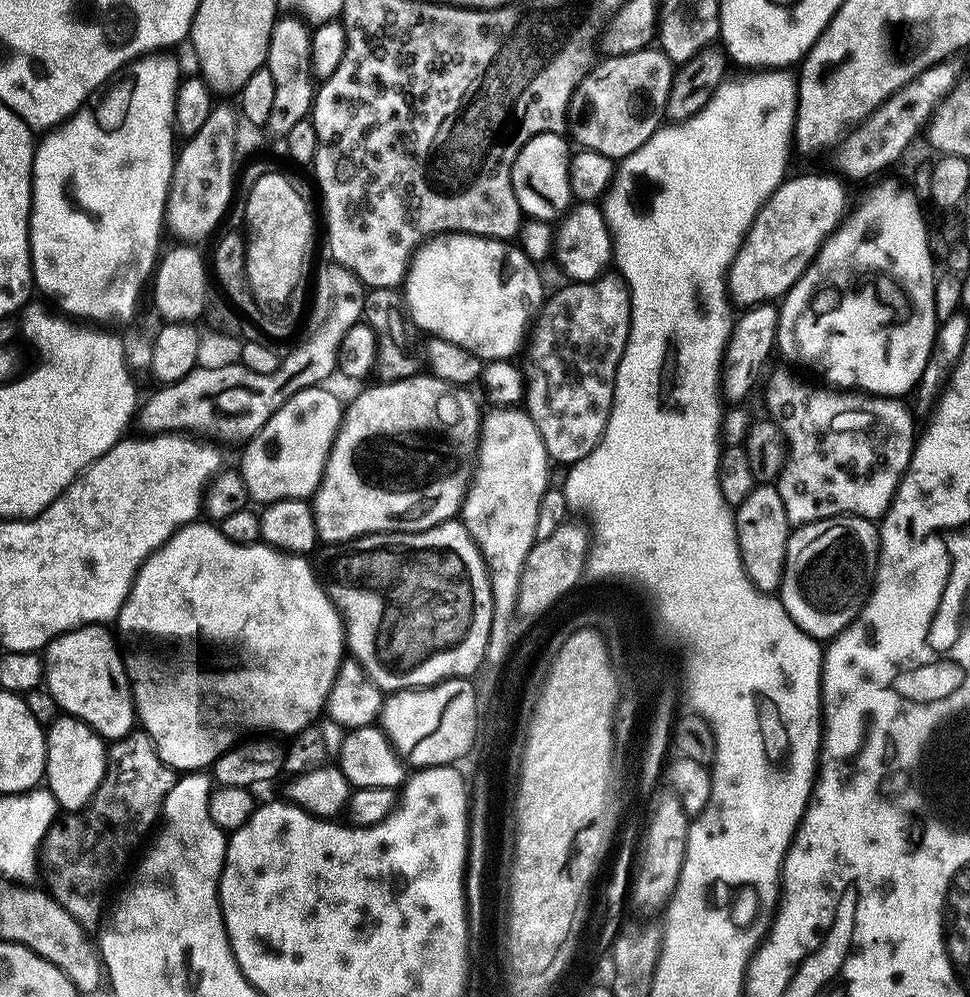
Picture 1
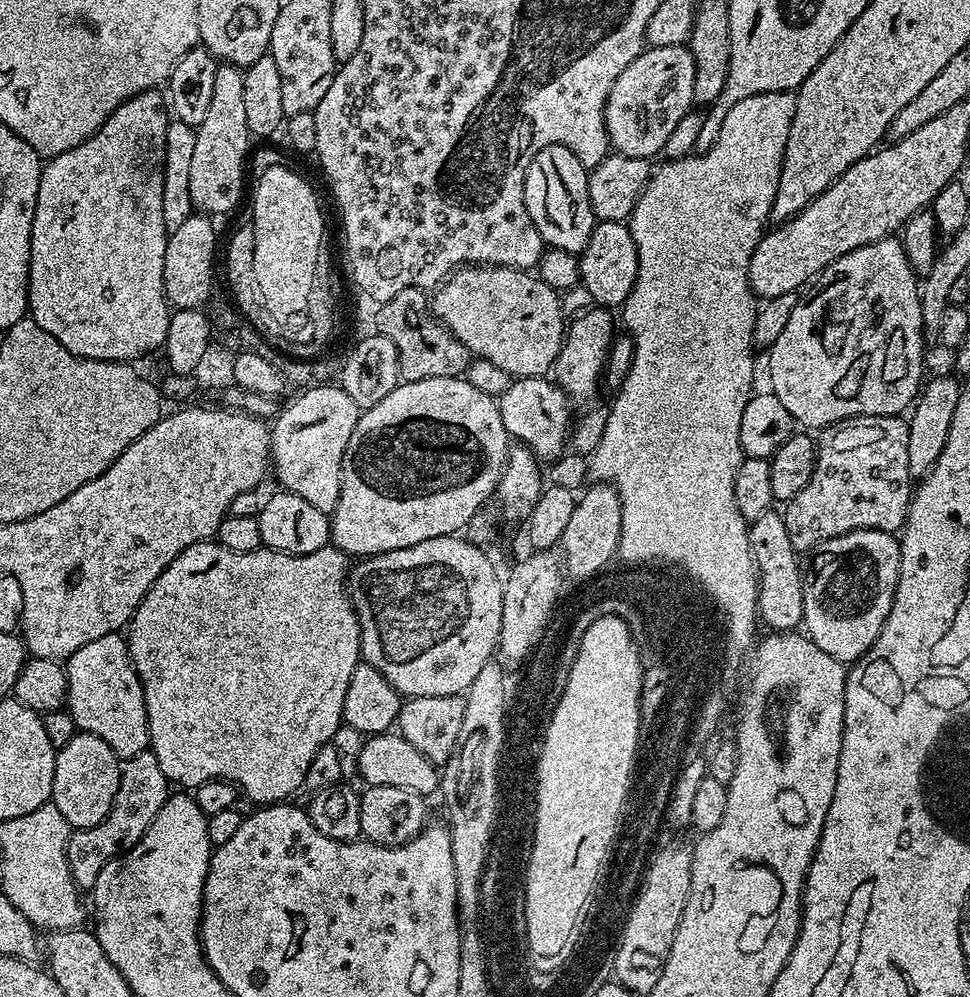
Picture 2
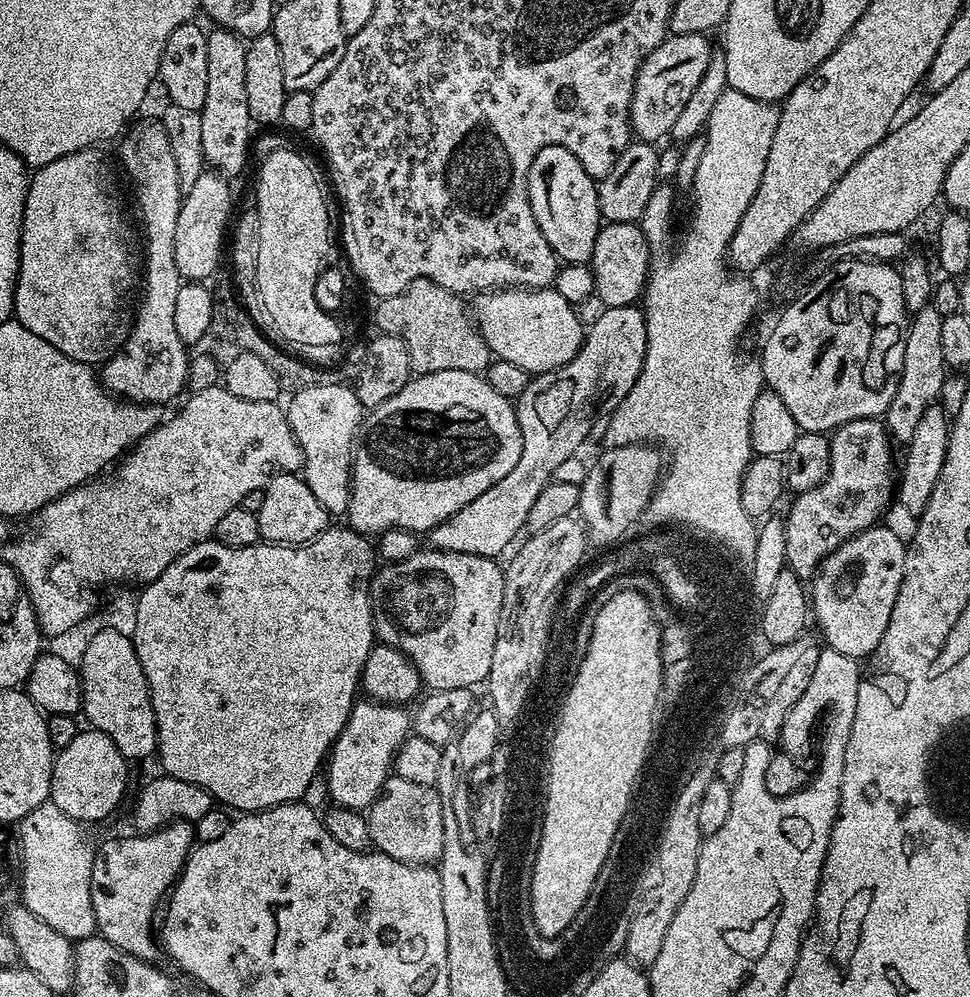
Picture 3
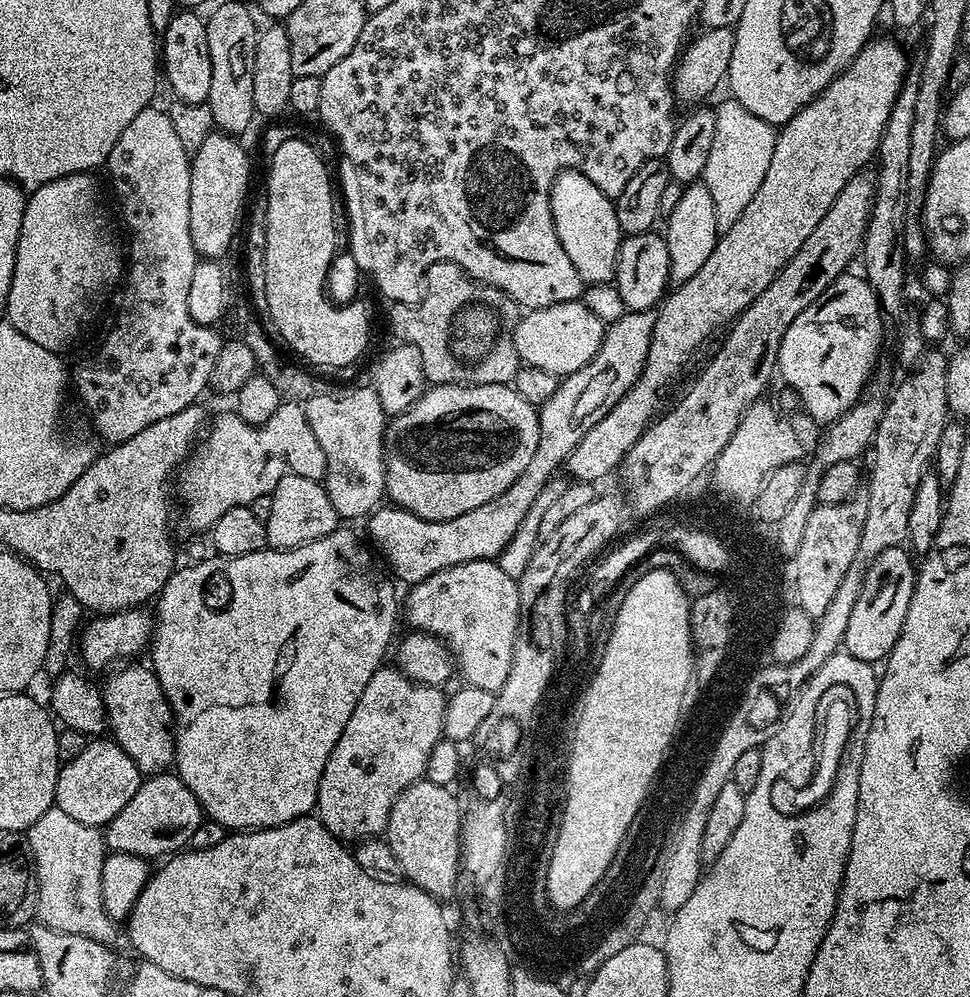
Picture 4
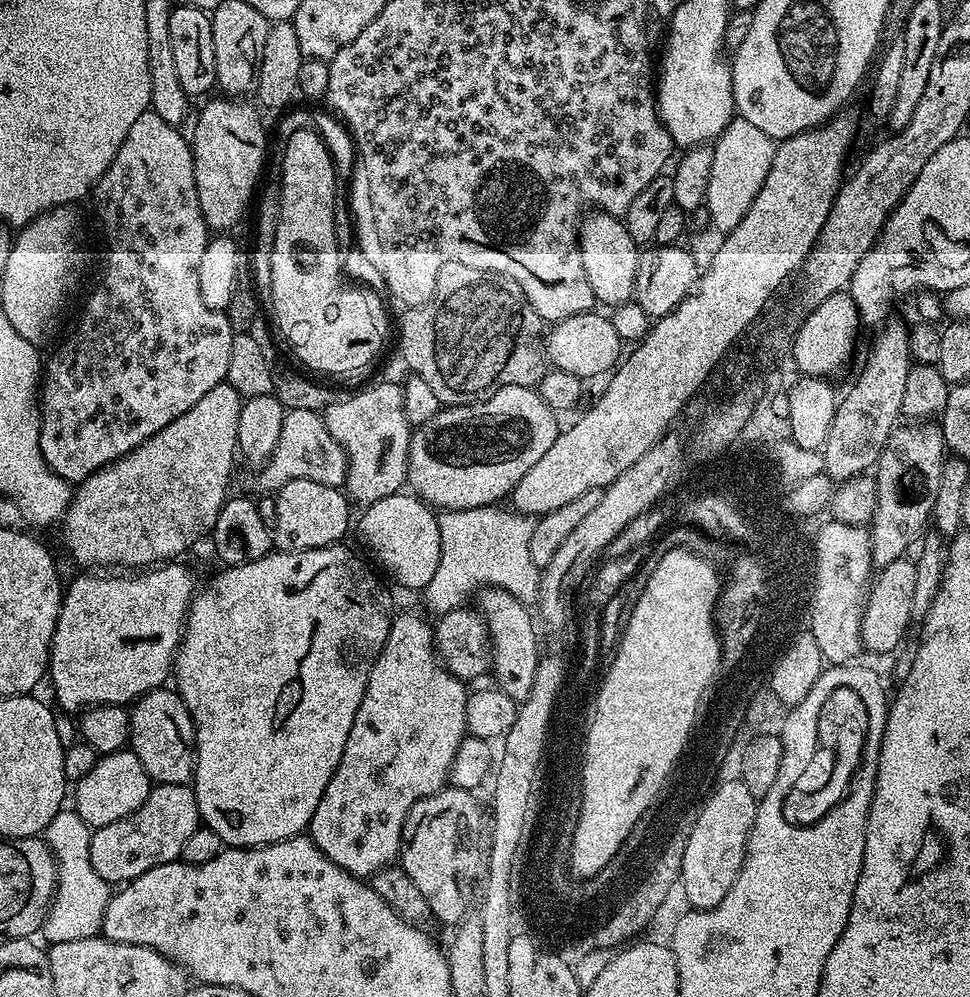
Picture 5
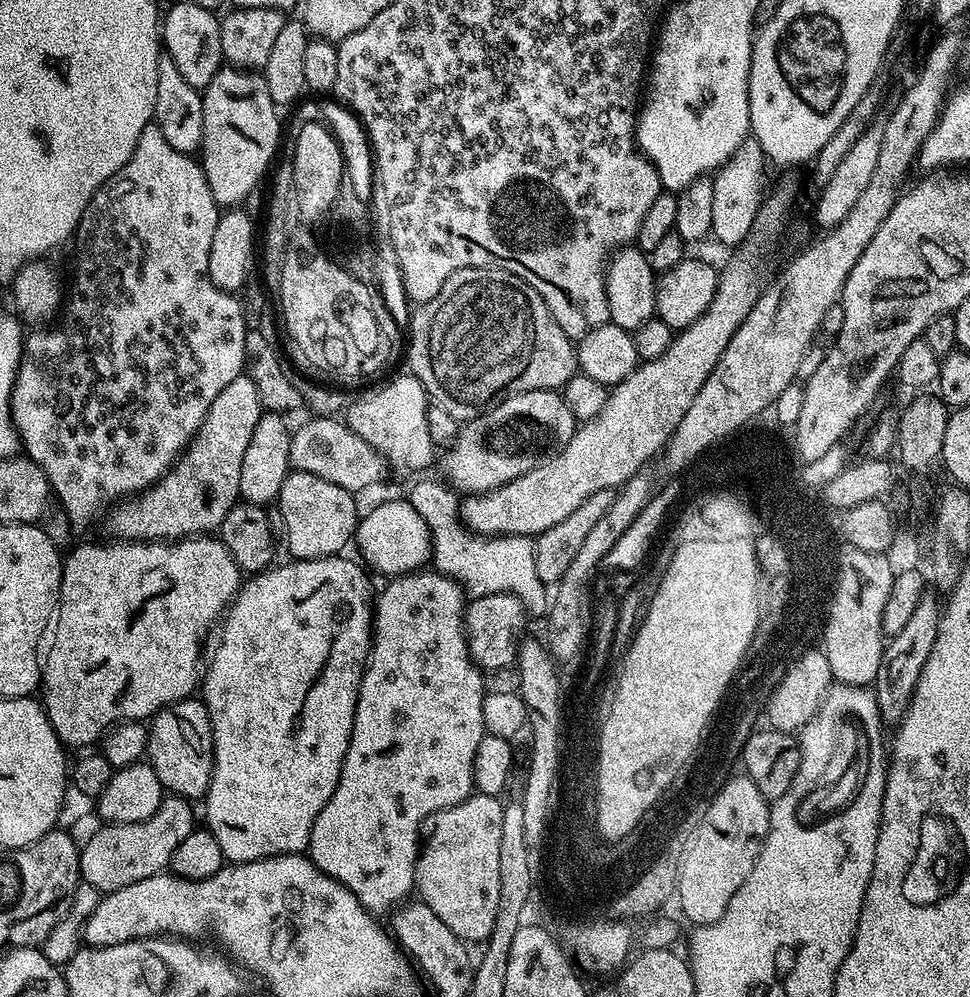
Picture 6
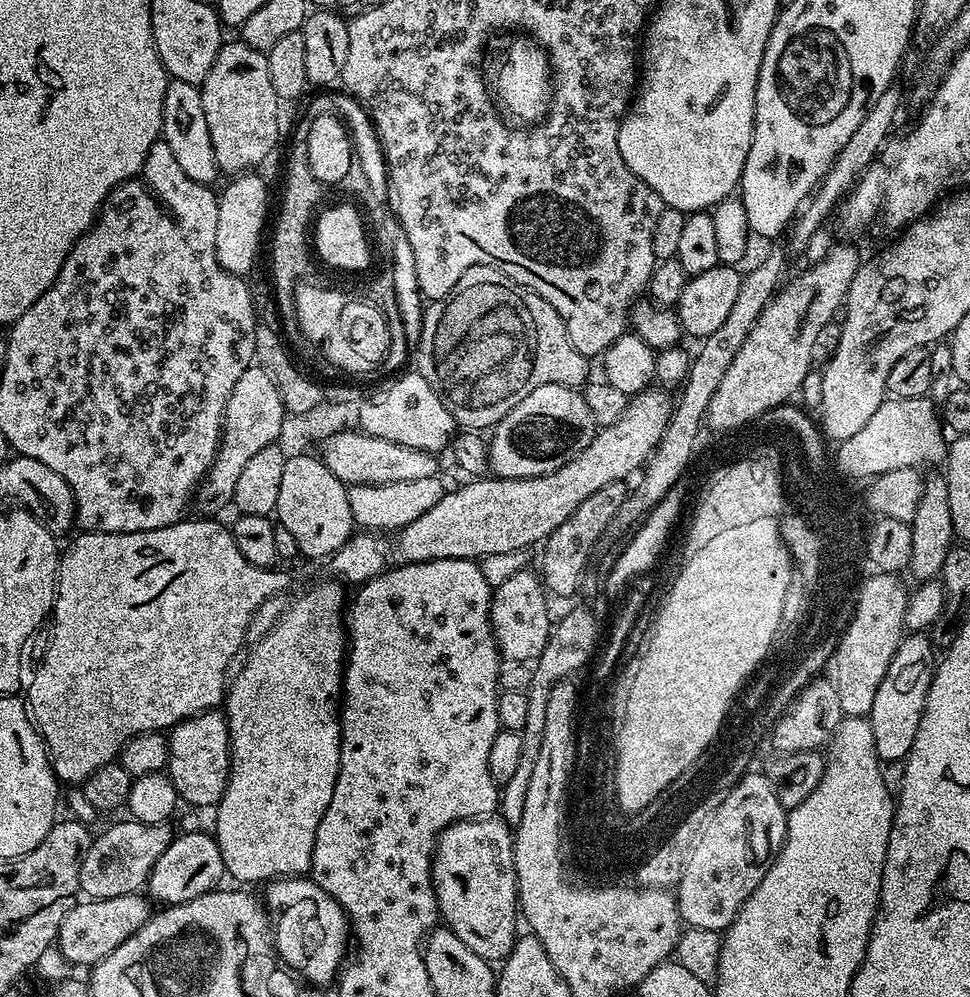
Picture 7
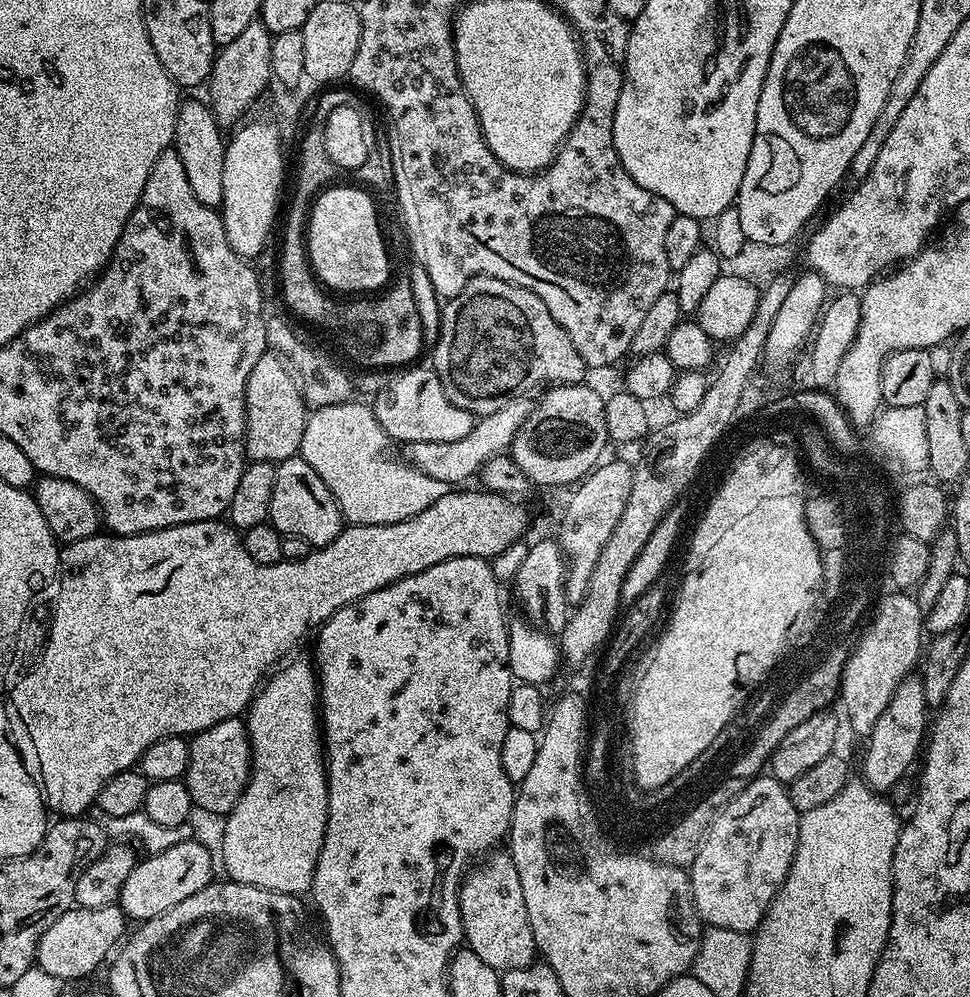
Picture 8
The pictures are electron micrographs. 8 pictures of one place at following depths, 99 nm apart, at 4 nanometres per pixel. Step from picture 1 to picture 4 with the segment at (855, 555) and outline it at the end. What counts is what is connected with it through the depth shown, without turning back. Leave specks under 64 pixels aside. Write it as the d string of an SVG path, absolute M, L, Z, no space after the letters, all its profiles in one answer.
M903 547L882 550L878 558L868 565L868 573L862 582L854 610L850 610L850 622L842 645L843 651L854 658L875 665L876 660L883 661L894 650L898 634L902 634L902 622L906 622L906 610L910 610L910 598L914 594L917 569L913 557Z

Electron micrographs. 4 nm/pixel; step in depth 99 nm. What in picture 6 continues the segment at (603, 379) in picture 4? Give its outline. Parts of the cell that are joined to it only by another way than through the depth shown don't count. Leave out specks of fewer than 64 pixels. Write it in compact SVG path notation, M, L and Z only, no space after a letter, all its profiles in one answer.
M407 499L384 500L359 517L354 548L360 551L359 559L373 573L381 572L384 578L404 576L407 572L421 571L431 561L432 530Z

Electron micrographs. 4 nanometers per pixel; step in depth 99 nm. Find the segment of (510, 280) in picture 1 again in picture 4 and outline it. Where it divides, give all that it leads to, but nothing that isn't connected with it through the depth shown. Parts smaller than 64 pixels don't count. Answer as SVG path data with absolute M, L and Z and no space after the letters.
M567 300L554 306L525 311L517 319L516 332L512 337L524 364L550 370L550 374L563 378L574 374L574 370L582 370L582 366L598 354L605 327L580 300Z

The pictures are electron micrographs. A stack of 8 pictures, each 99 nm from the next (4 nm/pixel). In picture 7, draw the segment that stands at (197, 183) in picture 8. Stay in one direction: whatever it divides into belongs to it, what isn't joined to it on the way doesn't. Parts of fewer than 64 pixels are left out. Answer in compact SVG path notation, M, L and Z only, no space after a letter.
M169 79L166 98L162 102L162 126L164 127L162 143L170 146L174 158L178 158L178 166L182 166L184 173L189 178L194 178L194 182L199 184L215 185L216 176L221 175L221 170L214 158L214 142L210 142L210 126L206 126L206 110L202 110L202 94L197 85Z

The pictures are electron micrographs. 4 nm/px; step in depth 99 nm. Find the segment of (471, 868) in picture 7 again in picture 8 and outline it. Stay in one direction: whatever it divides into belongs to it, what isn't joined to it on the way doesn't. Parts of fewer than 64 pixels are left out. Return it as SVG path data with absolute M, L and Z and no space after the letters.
M507 850L493 851L491 856L492 861L485 868L473 867L461 883L460 917L467 947L478 954L486 966L503 974L530 967L538 953L530 918L526 914L526 901L522 898L518 866L514 866L514 858Z

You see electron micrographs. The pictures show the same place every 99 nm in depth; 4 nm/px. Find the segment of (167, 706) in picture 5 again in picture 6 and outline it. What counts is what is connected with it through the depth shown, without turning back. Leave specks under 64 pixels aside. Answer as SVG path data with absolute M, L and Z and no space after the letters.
M203 699L179 700L177 704L164 708L151 717L147 730L146 760L165 789L171 795L183 796L189 802L203 801L212 777L212 727Z

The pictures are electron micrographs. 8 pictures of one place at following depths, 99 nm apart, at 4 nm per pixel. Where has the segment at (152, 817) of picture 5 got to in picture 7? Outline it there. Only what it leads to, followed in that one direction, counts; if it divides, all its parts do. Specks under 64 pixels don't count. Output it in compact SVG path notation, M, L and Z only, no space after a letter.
M123 818L112 824L104 833L93 839L89 848L84 849L80 861L80 892L87 899L118 898L122 894L139 893L147 885L150 870L170 846L174 838L173 825L147 824L131 818Z

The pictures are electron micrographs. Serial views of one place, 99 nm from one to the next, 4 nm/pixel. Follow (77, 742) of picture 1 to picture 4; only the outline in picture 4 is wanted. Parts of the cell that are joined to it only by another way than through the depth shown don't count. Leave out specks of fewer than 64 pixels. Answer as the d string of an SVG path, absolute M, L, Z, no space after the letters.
M92 738L78 758L67 761L61 767L54 804L77 822L100 828L109 824L118 810L122 810L122 806L134 798L141 783L142 774L138 766L134 766L134 758L130 758L122 746L118 746L111 738Z

